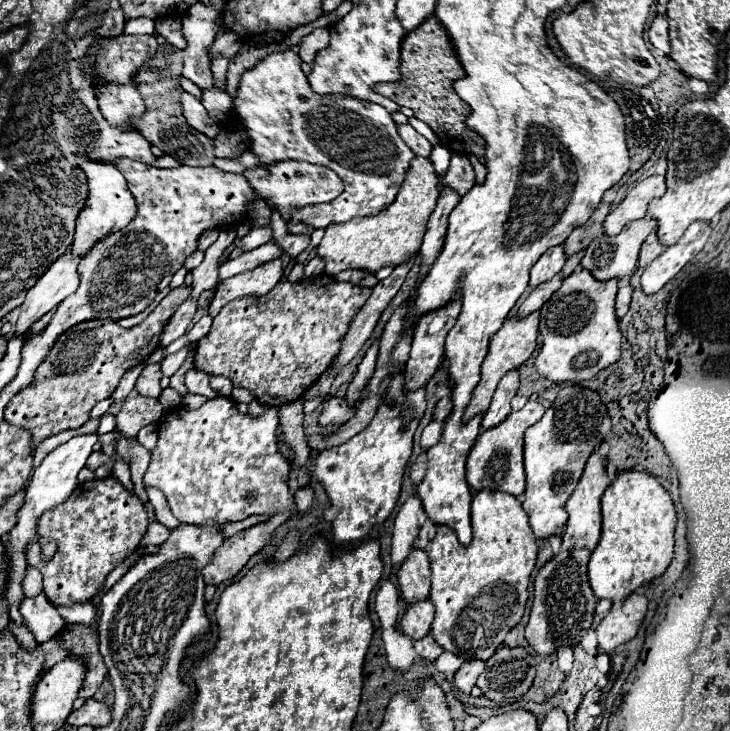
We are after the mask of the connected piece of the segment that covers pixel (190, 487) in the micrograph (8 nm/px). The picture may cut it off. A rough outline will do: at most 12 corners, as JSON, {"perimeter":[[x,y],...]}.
{"perimeter":[[280,409],[160,421],[146,487],[180,523],[290,511]]}

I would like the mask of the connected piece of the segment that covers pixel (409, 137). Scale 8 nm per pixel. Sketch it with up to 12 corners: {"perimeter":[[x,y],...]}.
{"perimeter":[[398,125],[398,133],[416,155],[430,157],[430,145],[410,125]]}

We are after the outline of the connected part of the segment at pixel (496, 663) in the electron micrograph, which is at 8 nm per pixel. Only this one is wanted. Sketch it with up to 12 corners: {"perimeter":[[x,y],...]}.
{"perimeter":[[500,647],[486,661],[478,687],[502,705],[532,687],[534,657]]}

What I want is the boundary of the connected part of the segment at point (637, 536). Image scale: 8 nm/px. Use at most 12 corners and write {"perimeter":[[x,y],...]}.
{"perimeter":[[648,473],[602,497],[588,563],[598,599],[620,605],[674,557],[676,511]]}

